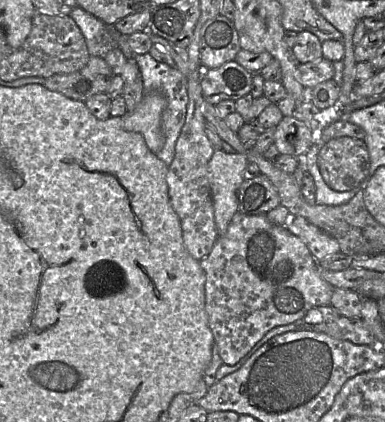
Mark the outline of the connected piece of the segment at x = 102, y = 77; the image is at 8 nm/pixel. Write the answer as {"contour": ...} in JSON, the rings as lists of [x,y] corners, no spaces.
{"contour":[[[90,56],[81,70],[70,74],[55,74],[46,78],[43,86],[70,99],[85,102],[93,95],[104,93],[113,76],[103,58]]]}

